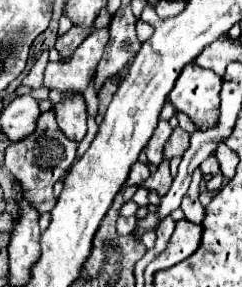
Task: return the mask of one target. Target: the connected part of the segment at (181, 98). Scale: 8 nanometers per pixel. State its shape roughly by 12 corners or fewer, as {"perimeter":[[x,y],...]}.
{"perimeter":[[185,66],[169,102],[199,130],[217,126],[221,76]]}

